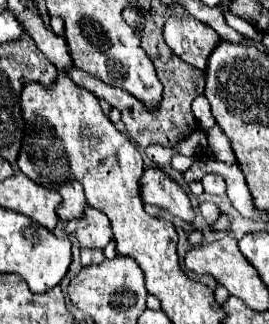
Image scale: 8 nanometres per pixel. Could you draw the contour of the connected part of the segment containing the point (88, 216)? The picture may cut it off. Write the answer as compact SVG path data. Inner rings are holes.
M85 208L85 216L77 222L67 222L65 230L79 240L81 248L103 250L113 240L109 218L93 208Z

